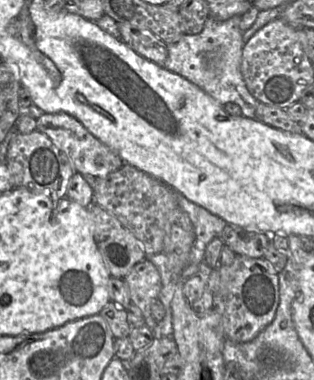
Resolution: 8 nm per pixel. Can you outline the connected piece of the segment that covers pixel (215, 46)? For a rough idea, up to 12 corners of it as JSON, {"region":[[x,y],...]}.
{"region":[[241,16],[209,17],[164,67],[256,118],[241,73]]}

